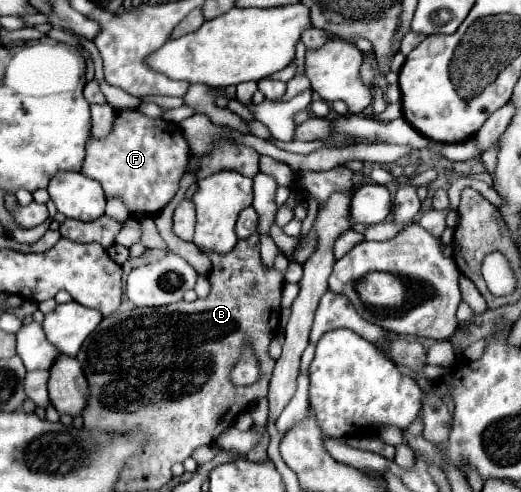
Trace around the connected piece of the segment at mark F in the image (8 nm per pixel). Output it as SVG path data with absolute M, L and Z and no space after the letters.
M121 108L107 136L89 136L81 172L101 182L107 200L121 198L131 214L155 216L177 194L191 158L191 144L177 124L167 124L163 118L149 118L137 108Z

